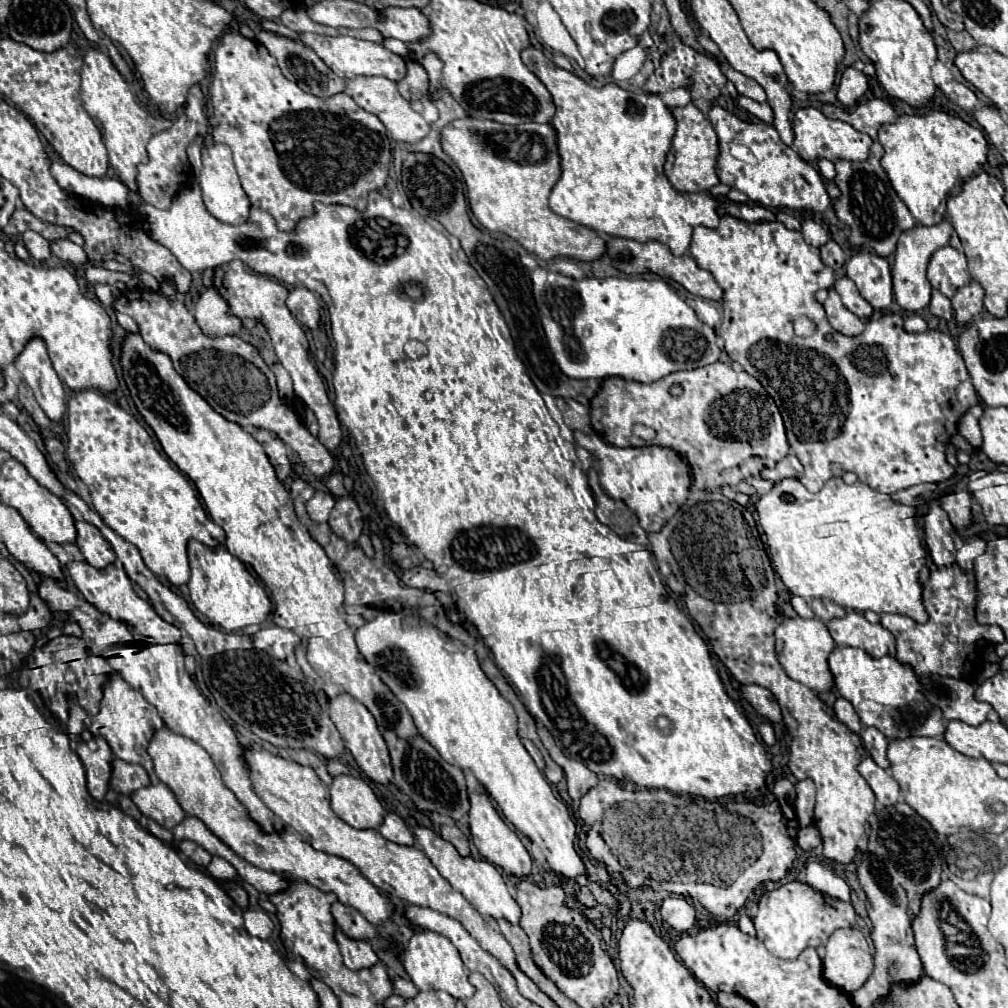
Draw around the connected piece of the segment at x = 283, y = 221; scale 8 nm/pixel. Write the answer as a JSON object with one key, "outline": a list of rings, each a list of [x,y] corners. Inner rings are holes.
{"outline":[[[239,32],[222,35],[215,48],[215,74],[211,82],[213,114],[219,126],[213,128],[213,140],[233,150],[237,174],[251,206],[269,212],[283,232],[291,232],[297,220],[311,216],[313,202],[345,204],[351,208],[367,208],[367,194],[385,186],[391,164],[391,138],[383,122],[365,112],[347,94],[319,98],[303,92],[295,82],[287,80],[277,60],[257,40],[249,40]]]}

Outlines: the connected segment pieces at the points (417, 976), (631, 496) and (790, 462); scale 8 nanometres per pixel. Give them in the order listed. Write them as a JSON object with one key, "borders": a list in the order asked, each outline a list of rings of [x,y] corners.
{"borders":[[[[431,930],[417,932],[411,938],[409,946],[405,948],[401,960],[403,960],[407,974],[411,976],[411,982],[419,990],[429,990],[429,988],[431,990],[443,990],[443,992],[455,996],[457,1000],[467,1000],[475,994],[473,984],[467,980],[467,970],[463,966],[459,950],[451,944],[451,940],[447,940],[445,936],[439,936],[437,932],[431,932]]],[[[573,432],[573,434],[575,434],[575,442],[593,454],[593,466],[599,472],[599,482],[603,490],[611,498],[619,498],[629,508],[633,508],[645,532],[659,532],[659,528],[663,528],[663,524],[687,500],[691,474],[689,474],[689,466],[677,452],[659,446],[615,448],[603,442],[597,434],[591,436],[583,432]]],[[[787,454],[783,460],[777,462],[773,469],[764,468],[762,478],[773,482],[780,482],[784,478],[799,478],[803,474],[803,466],[795,454]]]]}

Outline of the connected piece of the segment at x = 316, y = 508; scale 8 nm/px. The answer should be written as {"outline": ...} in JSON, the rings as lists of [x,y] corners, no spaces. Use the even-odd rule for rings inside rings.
{"outline":[[[315,492],[315,496],[307,502],[307,514],[315,522],[327,522],[333,506],[335,506],[335,498],[331,494]]]}

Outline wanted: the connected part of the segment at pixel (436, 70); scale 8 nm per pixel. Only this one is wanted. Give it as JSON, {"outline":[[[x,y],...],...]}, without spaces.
{"outline":[[[427,52],[427,54],[423,56],[423,68],[427,70],[429,80],[431,80],[431,92],[433,92],[435,88],[443,86],[443,82],[441,82],[443,62],[441,62],[441,58],[439,58],[435,52]]]}

